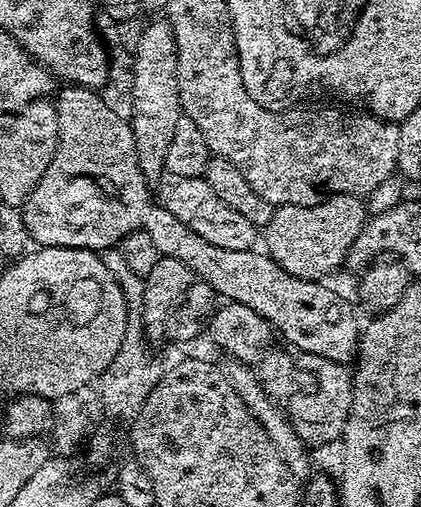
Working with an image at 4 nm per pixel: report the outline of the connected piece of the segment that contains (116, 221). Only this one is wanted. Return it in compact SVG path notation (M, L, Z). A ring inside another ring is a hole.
M68 85L59 90L54 101L60 132L56 154L50 167L46 167L46 175L38 179L38 187L30 191L22 206L29 238L40 247L101 251L119 246L126 235L145 229L154 243L160 245L161 257L182 259L182 263L189 265L193 274L221 298L224 297L225 302L250 307L250 311L265 317L273 330L279 336L281 333L293 345L293 350L298 349L296 351L301 354L320 355L347 366L357 356L362 332L362 321L356 318L351 303L343 301L324 281L307 281L290 275L267 252L256 253L255 248L230 251L224 247L214 247L214 243L206 243L202 235L190 231L182 219L170 215L168 208L152 198L153 186L138 163L138 147L134 143L131 120L125 114L123 117L118 110L111 109L100 96L97 90L81 85Z

